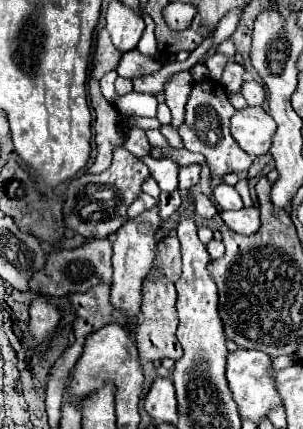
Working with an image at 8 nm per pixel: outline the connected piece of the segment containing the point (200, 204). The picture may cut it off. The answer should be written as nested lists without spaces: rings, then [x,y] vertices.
[[[189,189],[189,197],[193,197],[193,199],[195,199],[195,209],[197,209],[197,213],[199,213],[201,217],[211,219],[211,217],[215,217],[215,215],[217,215],[217,207],[207,199],[207,195],[197,193],[195,189]]]

